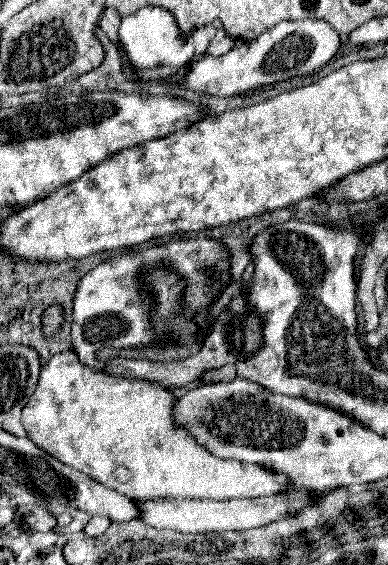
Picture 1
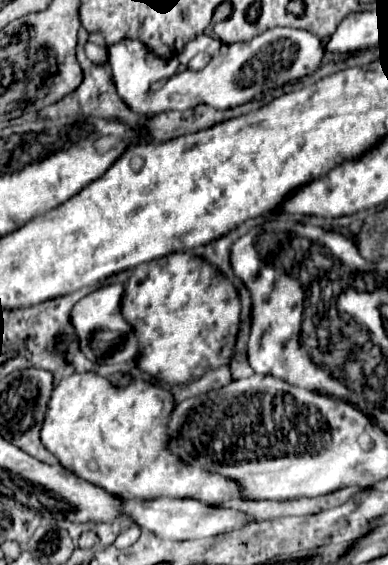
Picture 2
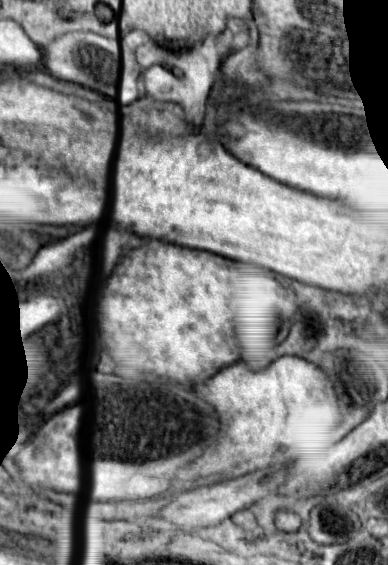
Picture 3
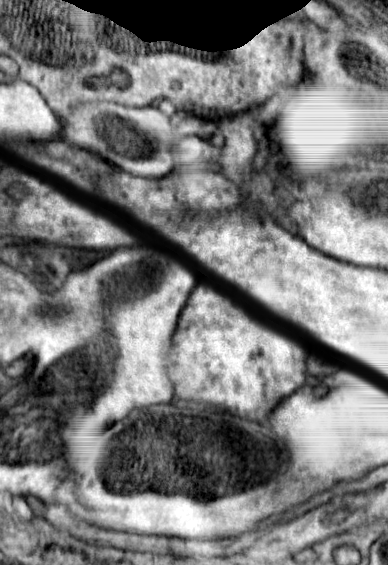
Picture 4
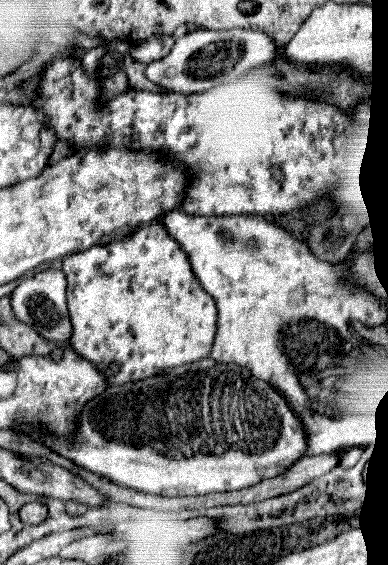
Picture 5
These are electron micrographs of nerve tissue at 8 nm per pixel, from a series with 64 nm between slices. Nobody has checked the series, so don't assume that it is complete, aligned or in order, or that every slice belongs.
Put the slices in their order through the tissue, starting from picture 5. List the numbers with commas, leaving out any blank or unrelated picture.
5, 4, 3, 2, 1

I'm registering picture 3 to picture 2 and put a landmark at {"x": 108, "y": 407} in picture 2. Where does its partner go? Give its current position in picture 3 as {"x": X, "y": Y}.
{"x": 264, "y": 393}

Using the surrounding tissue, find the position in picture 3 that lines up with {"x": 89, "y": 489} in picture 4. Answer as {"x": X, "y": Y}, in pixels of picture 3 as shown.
{"x": 67, "y": 457}

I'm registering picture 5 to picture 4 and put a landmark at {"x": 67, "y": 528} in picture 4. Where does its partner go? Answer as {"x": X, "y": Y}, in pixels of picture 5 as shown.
{"x": 311, "y": 480}

